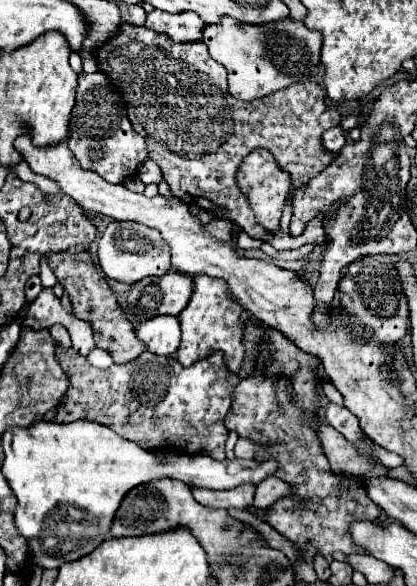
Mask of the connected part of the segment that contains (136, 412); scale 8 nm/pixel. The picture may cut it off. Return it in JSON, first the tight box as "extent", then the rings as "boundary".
{"extent":[53,343,239,459],"boundary":[[[57,343],[55,357],[67,373],[69,389],[61,399],[63,403],[59,401],[53,421],[71,423],[89,419],[139,443],[147,451],[171,449],[181,455],[203,453],[215,459],[225,459],[229,431],[223,419],[231,407],[231,393],[239,383],[239,375],[225,367],[223,355],[213,353],[191,367],[183,367],[175,357],[159,357],[143,351],[135,361],[99,369],[89,365],[73,347],[63,349]]]}

